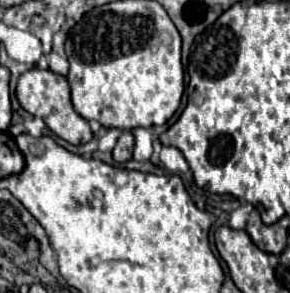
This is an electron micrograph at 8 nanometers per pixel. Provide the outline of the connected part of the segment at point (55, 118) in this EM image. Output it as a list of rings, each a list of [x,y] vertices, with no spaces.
[[[32,68],[28,72],[24,72],[18,80],[18,86],[16,86],[16,96],[18,96],[18,102],[22,104],[24,110],[28,110],[30,114],[42,118],[46,122],[46,126],[62,140],[78,146],[78,144],[84,144],[84,142],[90,142],[92,140],[92,130],[88,126],[88,120],[84,120],[74,108],[72,108],[72,102],[70,102],[70,86],[68,86],[68,80],[66,76],[60,76],[52,70],[38,70],[38,68]]]

